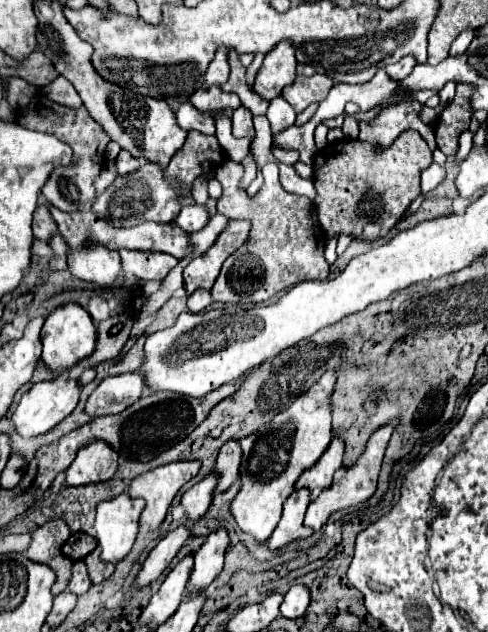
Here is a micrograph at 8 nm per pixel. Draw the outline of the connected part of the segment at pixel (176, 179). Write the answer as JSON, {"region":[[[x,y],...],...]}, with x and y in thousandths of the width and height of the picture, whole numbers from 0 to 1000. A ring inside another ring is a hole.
{"region":[[[385,207],[377,233],[352,248],[348,261],[336,267],[340,283],[361,302],[381,296],[393,299],[398,283],[418,274],[418,258],[447,264],[459,255],[455,233],[439,214],[414,214],[410,207]]]}

